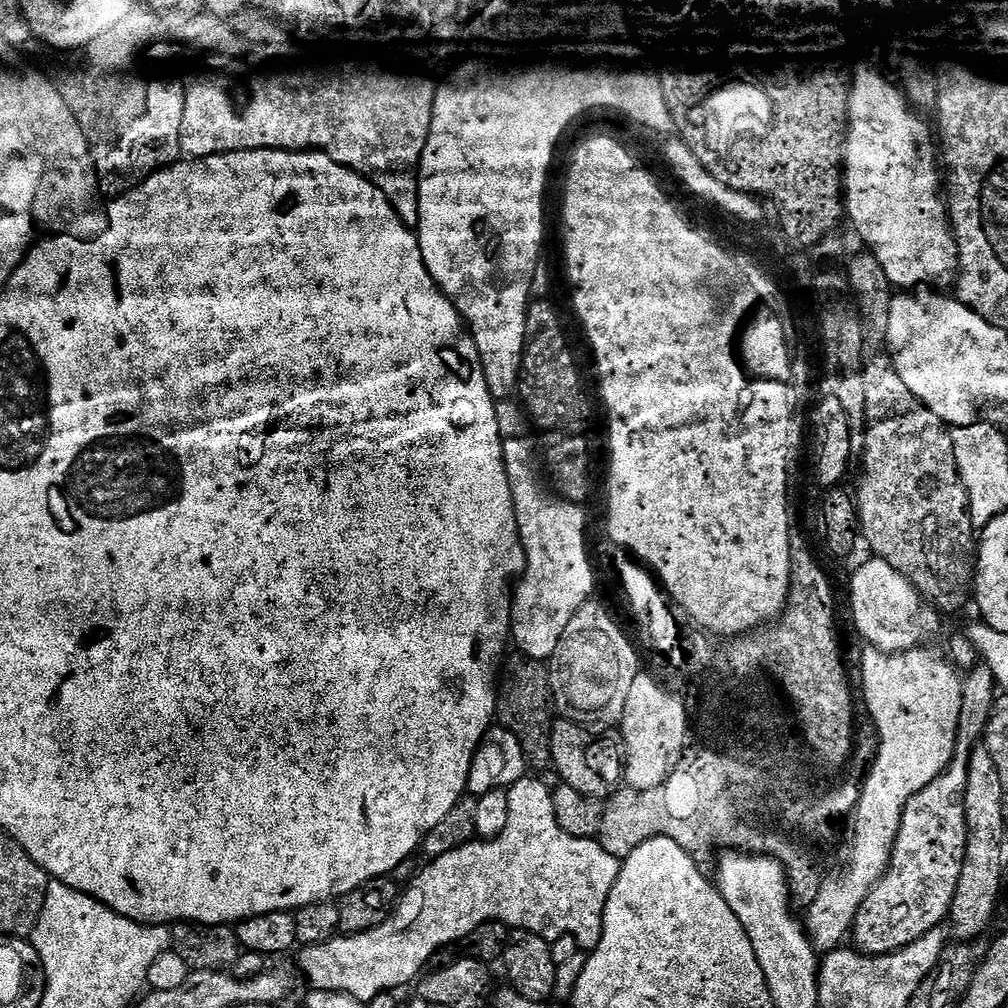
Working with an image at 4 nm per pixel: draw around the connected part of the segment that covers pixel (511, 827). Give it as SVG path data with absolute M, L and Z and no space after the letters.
M529 774L519 780L517 784L512 785L510 789L510 822L506 822L506 830L502 830L500 836L494 837L493 840L473 839L471 842L462 845L460 848L450 850L446 854L435 857L428 865L421 870L416 876L416 881L408 888L408 893L399 897L398 903L391 916L378 925L377 928L371 928L365 932L354 932L351 934L337 934L332 939L327 940L324 944L309 944L299 949L300 956L304 959L304 964L308 967L308 980L312 983L311 987L315 990L334 990L335 992L345 992L354 998L365 1002L371 1002L378 998L379 995L389 993L391 990L397 990L403 984L408 984L417 979L425 971L424 963L435 954L439 948L444 948L447 944L455 945L463 940L470 930L474 930L480 924L488 920L498 920L502 924L507 924L509 929L523 930L538 934L543 940L556 942L559 936L564 936L569 932L577 940L579 947L584 950L591 950L598 946L598 942L604 933L604 911L606 902L610 898L610 890L620 873L621 857L611 856L599 842L599 839L578 838L574 834L568 834L562 830L558 824L558 818L554 816L554 798L552 797L553 789L547 788L540 780L535 780L535 775Z

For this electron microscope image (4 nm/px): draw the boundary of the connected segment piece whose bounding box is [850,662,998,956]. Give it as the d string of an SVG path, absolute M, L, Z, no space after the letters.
M983 662L977 663L971 672L963 677L960 689L962 702L958 714L957 740L952 759L944 767L944 772L930 782L910 802L906 802L904 813L900 819L900 829L892 847L892 856L888 860L888 869L884 876L868 891L867 898L856 911L856 921L852 923L851 939L856 939L855 947L869 956L882 956L885 952L894 952L904 948L910 942L922 938L930 930L941 927L949 919L952 911L952 899L958 886L958 878L964 865L964 851L968 841L968 823L964 809L964 795L968 781L970 754L983 741L984 727L988 725L992 703L995 702L998 685L994 674Z

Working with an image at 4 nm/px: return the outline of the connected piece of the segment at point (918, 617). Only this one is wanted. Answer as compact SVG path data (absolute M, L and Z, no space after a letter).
M880 557L868 559L854 574L850 584L850 610L859 634L879 653L913 651L940 628L941 615L925 603L912 583Z

